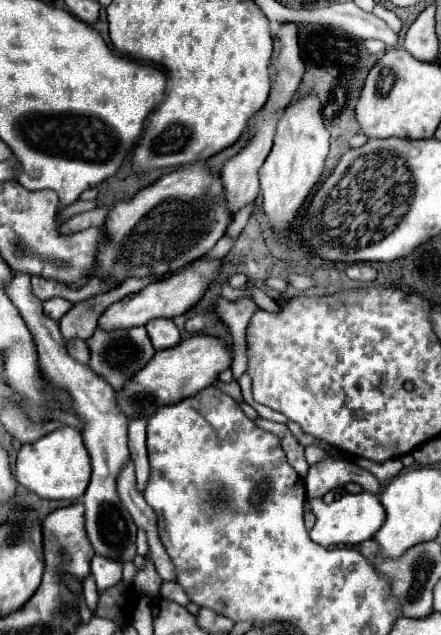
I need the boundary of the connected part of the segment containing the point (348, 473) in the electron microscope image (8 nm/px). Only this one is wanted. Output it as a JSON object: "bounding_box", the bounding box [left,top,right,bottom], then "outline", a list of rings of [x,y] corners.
{"bounding_box":[305,458,383,498],"outline":[[[327,458],[309,468],[309,474],[305,476],[307,498],[323,498],[329,490],[335,490],[339,486],[343,488],[349,482],[359,484],[371,494],[379,494],[383,486],[371,472],[359,468],[355,462],[345,458]]]}

